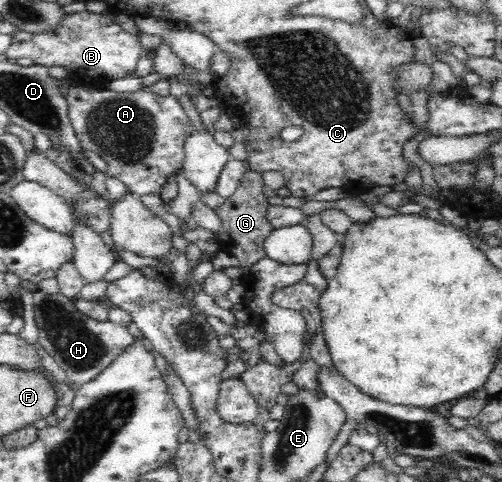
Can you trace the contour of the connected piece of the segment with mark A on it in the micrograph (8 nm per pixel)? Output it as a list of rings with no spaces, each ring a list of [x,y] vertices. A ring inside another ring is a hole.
[[[75,84],[70,87],[65,97],[69,103],[69,120],[80,141],[87,151],[93,151],[107,163],[107,175],[123,182],[127,190],[135,197],[160,194],[160,190],[167,178],[175,171],[182,169],[184,164],[185,141],[193,133],[193,125],[185,114],[179,98],[155,96],[149,87],[142,87],[137,92],[116,93],[110,91],[103,84],[87,88],[84,84]]]

